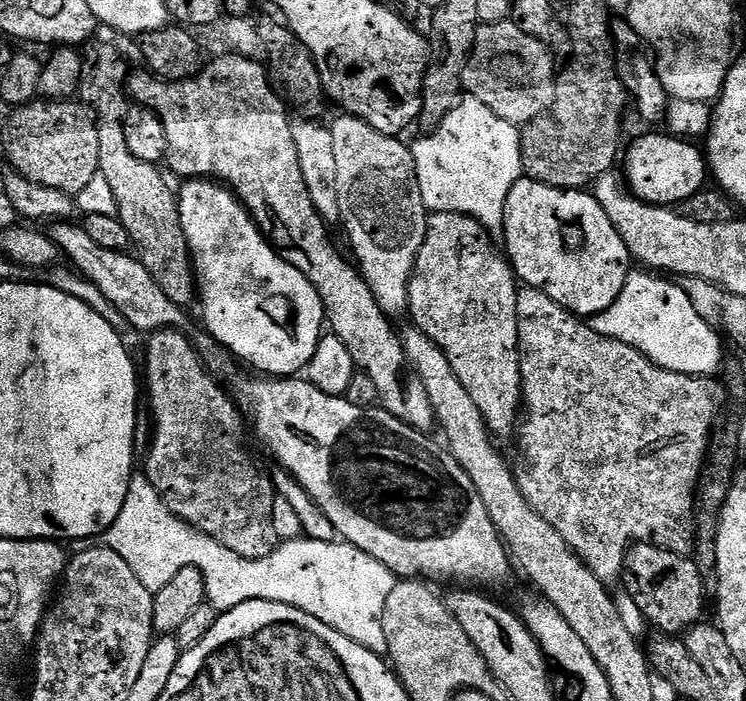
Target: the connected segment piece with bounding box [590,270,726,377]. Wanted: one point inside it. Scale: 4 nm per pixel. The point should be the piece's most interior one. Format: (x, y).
(656, 317)

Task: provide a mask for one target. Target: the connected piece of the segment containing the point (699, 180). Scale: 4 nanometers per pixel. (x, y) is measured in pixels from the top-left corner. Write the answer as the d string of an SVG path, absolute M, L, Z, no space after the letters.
M671 134L663 135L640 136L629 148L627 145L622 156L623 175L632 195L639 200L644 200L647 204L678 206L686 198L690 198L690 194L705 187L704 179L707 181L710 173L705 153L701 149L699 152L692 145L695 143Z

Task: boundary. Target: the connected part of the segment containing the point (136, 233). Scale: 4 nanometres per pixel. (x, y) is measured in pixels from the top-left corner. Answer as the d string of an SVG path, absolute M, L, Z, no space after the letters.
M100 44L97 48L89 47L86 52L86 59L84 60L84 72L80 76L80 91L78 93L79 99L83 103L89 105L93 112L96 114L96 125L98 126L98 162L100 163L99 175L106 178L106 182L110 182L110 190L114 190L114 202L116 203L116 215L119 216L122 226L126 226L126 234L130 234L132 239L131 251L134 253L136 259L142 262L142 266L146 266L146 270L150 270L150 274L154 277L154 282L158 282L158 287L162 290L162 294L166 294L166 298L170 298L170 302L174 302L179 308L187 309L188 303L195 301L198 296L198 289L196 287L196 271L192 268L192 255L188 249L188 243L186 242L186 234L182 230L182 218L180 217L180 202L177 193L174 188L164 181L165 173L161 171L157 165L147 164L142 162L142 158L134 158L134 154L130 154L130 149L126 147L126 134L124 133L124 119L128 113L130 107L129 101L124 101L126 97L126 84L125 80L129 77L130 71L124 65L124 60L120 57L120 52L116 48L111 48L108 44Z

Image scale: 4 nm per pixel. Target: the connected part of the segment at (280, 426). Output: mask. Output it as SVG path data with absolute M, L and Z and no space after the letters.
M255 375L252 376L234 377L232 388L230 387L231 395L237 405L250 417L251 427L254 432L254 427L256 427L261 442L276 455L276 460L280 463L277 465L295 478L306 490L306 494L310 494L310 498L319 506L322 514L326 514L326 518L330 518L330 522L334 522L334 530L341 541L352 544L358 550L370 554L370 558L382 562L382 566L386 566L400 578L433 576L436 580L446 580L456 577L462 579L459 581L468 584L475 584L474 582L500 584L507 578L508 564L510 568L508 550L504 547L504 542L501 540L494 522L490 522L490 514L486 514L486 506L482 506L482 498L478 498L478 490L474 490L474 482L470 482L470 474L466 474L466 470L462 470L462 466L458 466L454 457L439 443L437 443L438 445L431 444L418 429L404 424L384 408L379 406L370 408L350 406L350 402L343 396L327 396L325 392L308 383L307 379L257 378Z

